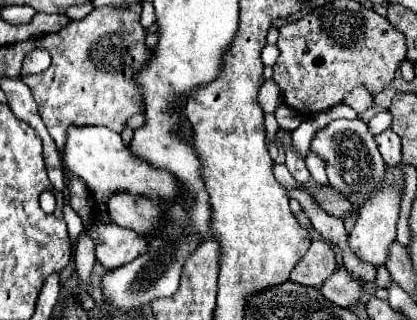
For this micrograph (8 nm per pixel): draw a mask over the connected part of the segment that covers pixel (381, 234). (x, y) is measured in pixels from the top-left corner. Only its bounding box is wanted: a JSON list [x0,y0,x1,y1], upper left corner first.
[347,186,401,266]

